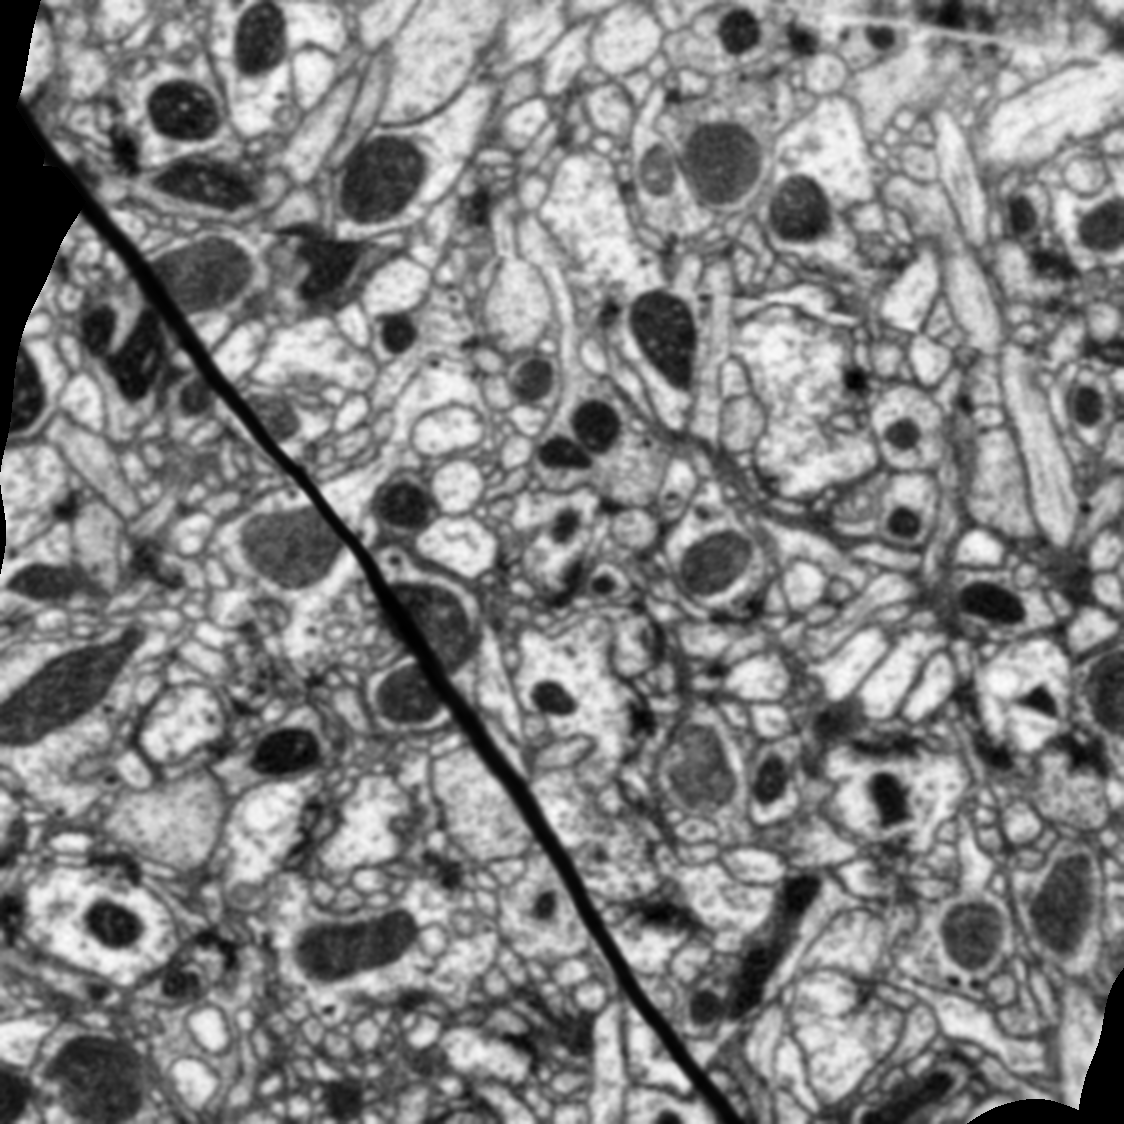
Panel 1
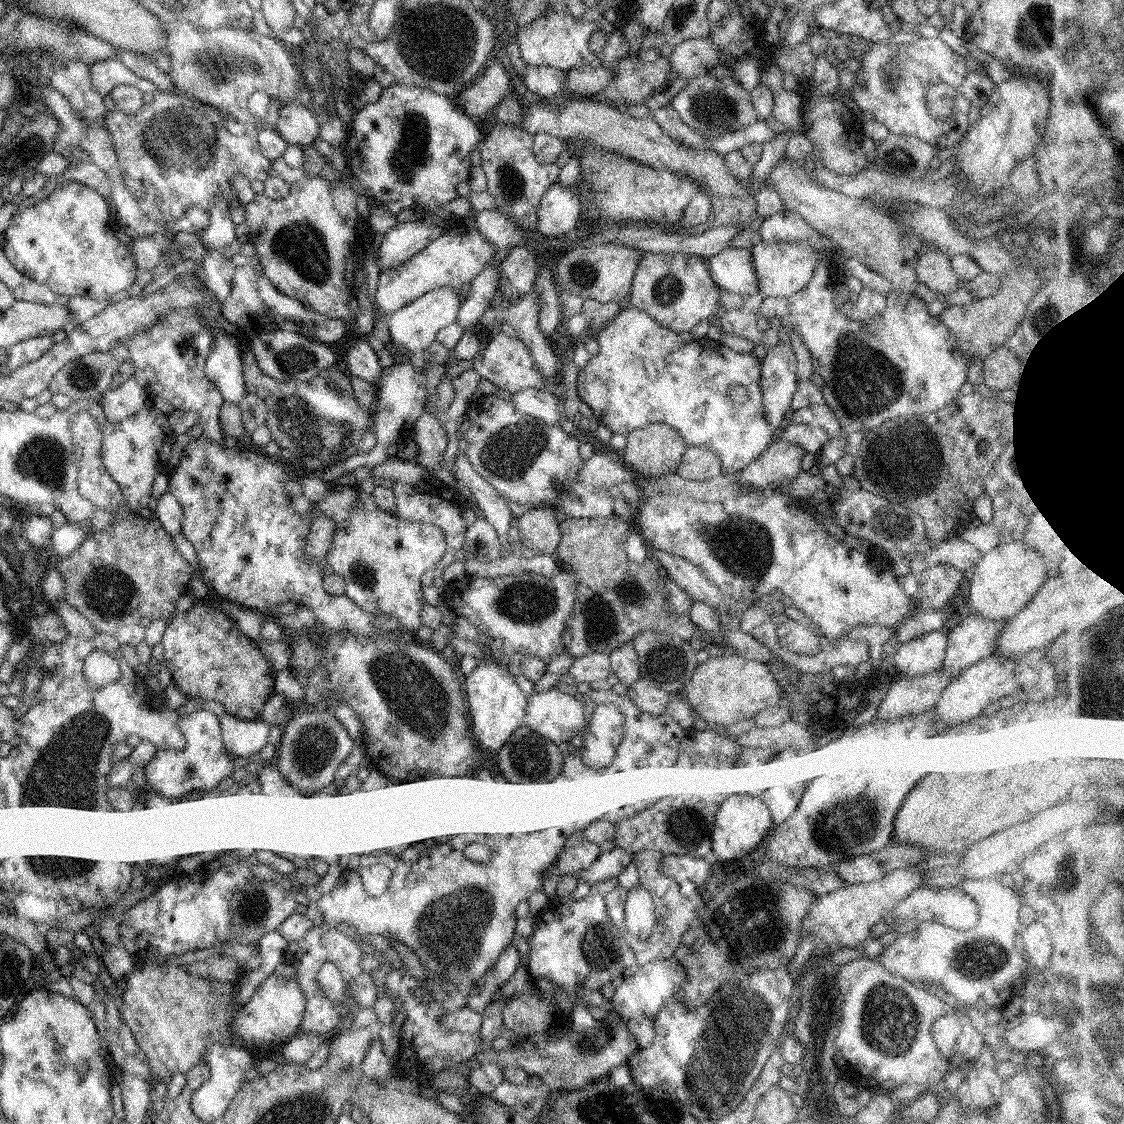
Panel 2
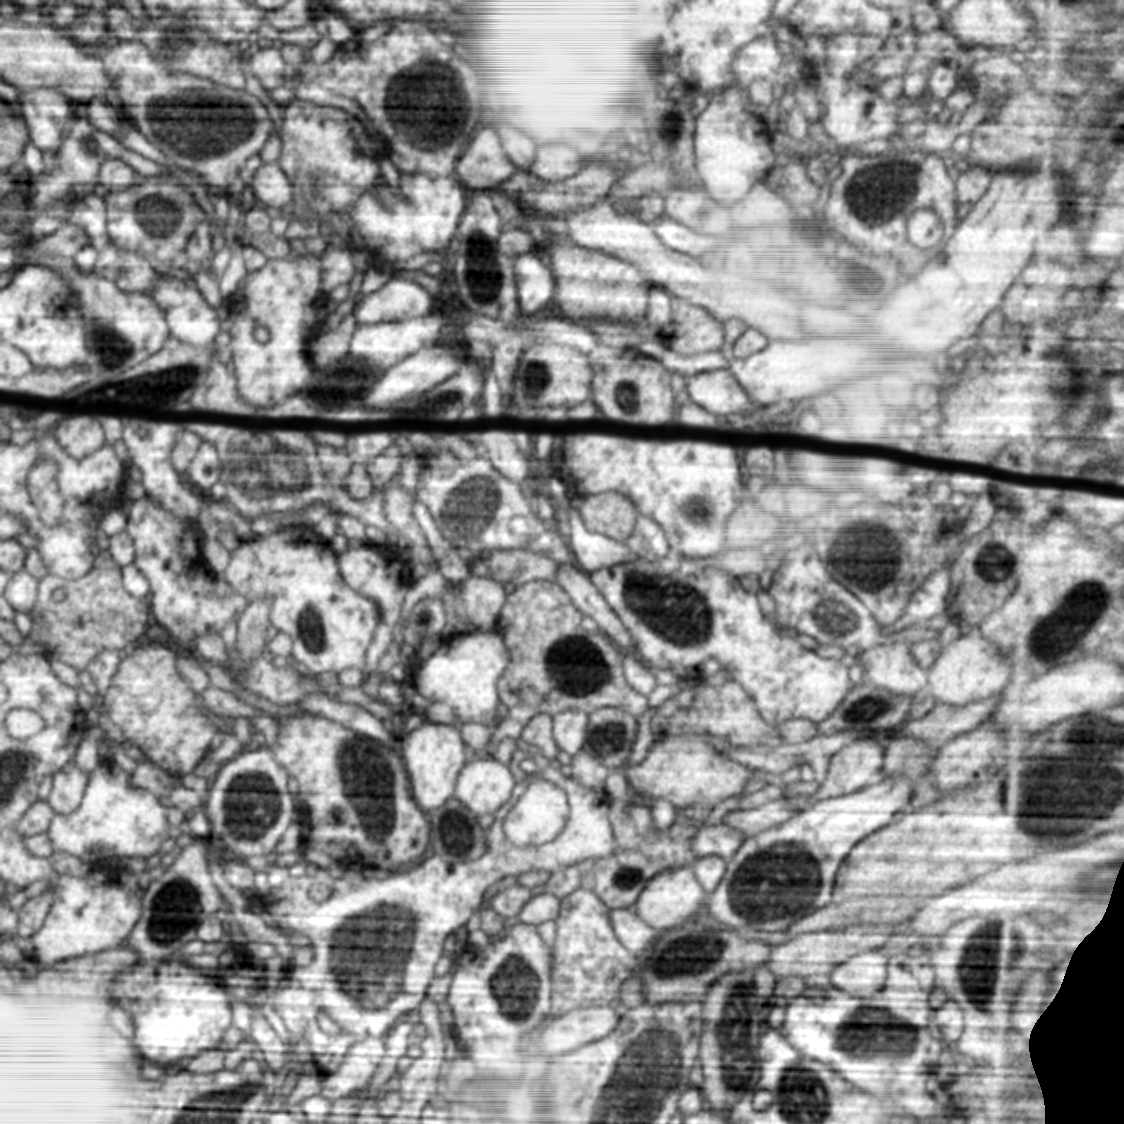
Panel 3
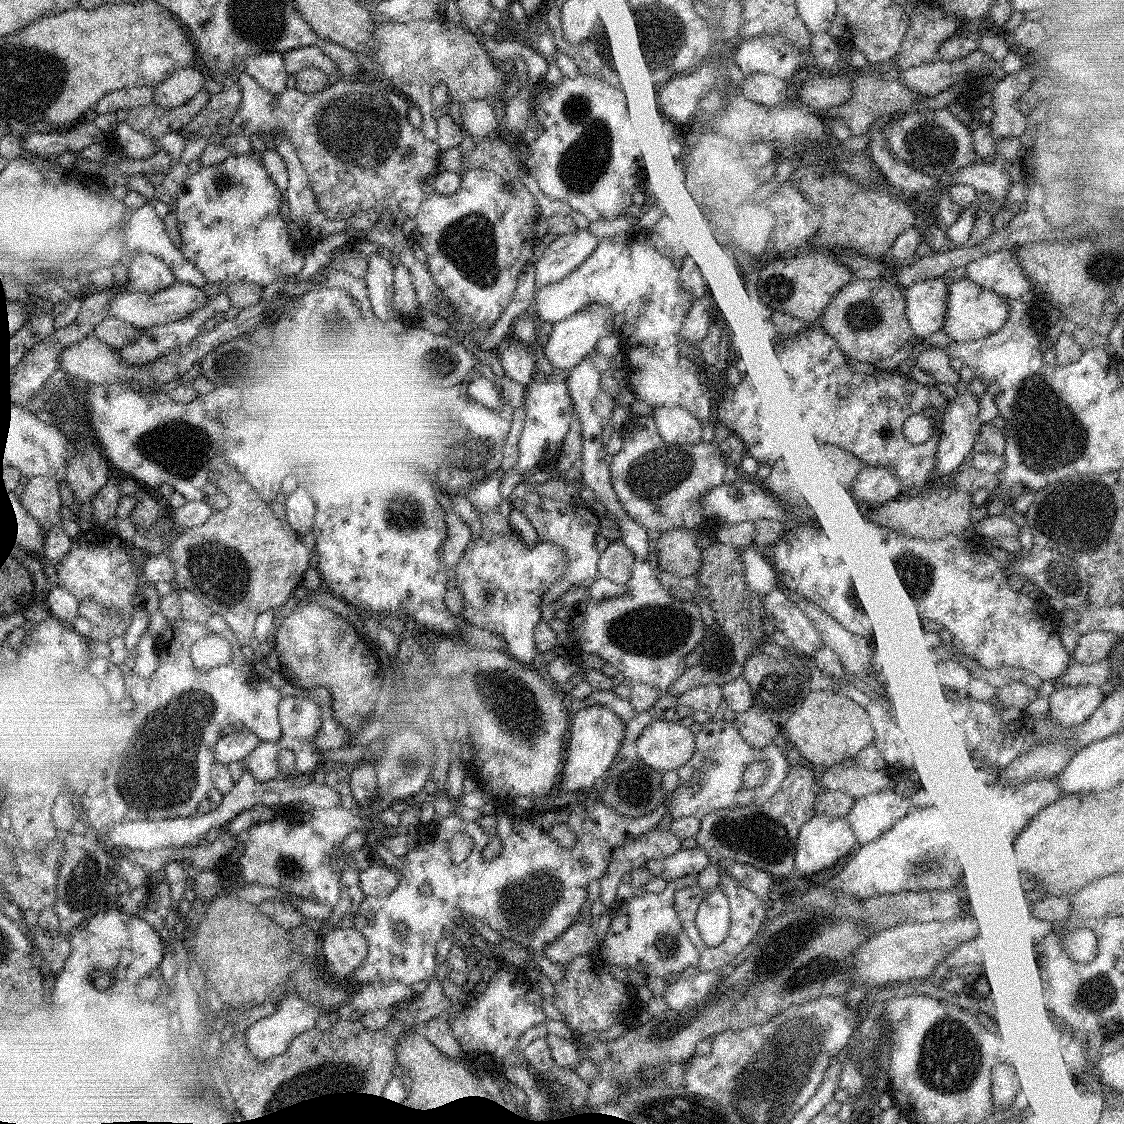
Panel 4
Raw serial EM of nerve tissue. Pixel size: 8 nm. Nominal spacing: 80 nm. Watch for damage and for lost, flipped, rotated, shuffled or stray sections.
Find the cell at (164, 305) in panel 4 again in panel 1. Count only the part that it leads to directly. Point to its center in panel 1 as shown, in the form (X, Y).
(759, 1045)

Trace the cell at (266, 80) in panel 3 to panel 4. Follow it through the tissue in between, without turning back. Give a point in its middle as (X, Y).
(474, 9)

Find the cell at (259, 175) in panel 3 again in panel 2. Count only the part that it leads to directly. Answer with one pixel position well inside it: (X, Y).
(296, 126)

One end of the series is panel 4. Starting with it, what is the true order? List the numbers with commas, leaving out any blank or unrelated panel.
4, 2, 1, 3

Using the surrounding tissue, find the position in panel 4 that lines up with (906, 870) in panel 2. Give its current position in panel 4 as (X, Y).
(1028, 894)

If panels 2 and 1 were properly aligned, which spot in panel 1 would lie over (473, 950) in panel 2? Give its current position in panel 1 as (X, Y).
(274, 524)

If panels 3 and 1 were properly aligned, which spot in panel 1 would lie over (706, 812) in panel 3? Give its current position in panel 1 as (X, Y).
(482, 268)

